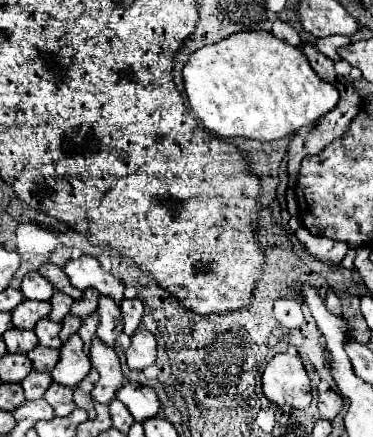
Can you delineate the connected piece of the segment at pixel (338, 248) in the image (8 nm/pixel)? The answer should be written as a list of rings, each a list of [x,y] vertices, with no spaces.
[[[301,226],[297,232],[295,232],[297,240],[305,246],[305,250],[315,256],[317,260],[325,262],[325,264],[333,264],[333,266],[339,266],[343,256],[347,254],[349,246],[345,242],[337,242],[337,240],[331,240],[331,238],[319,238],[319,236],[311,236],[309,232],[305,232],[305,228]]]

